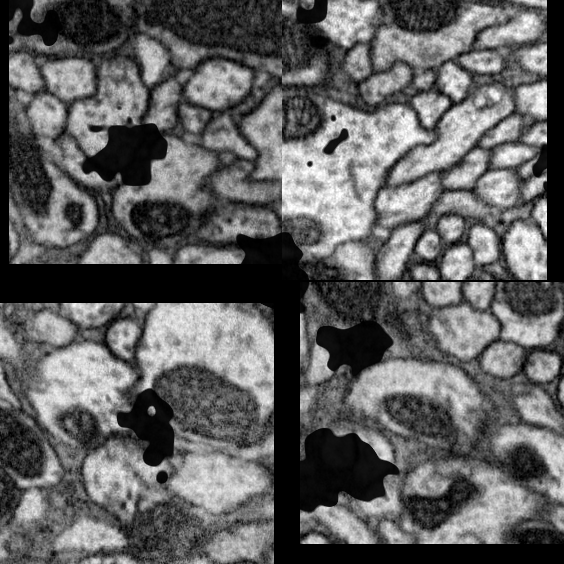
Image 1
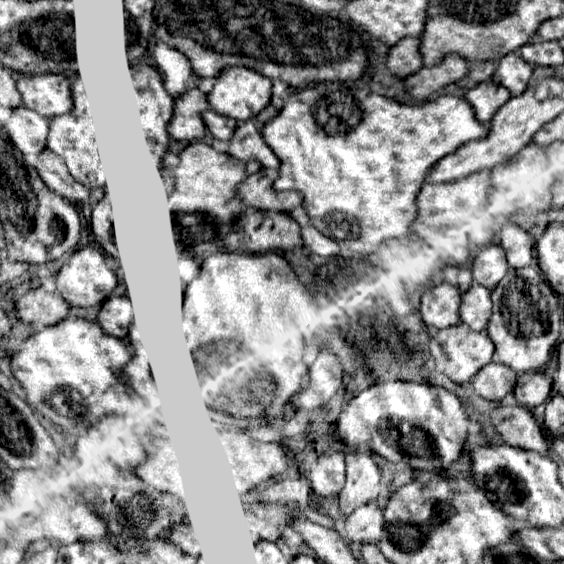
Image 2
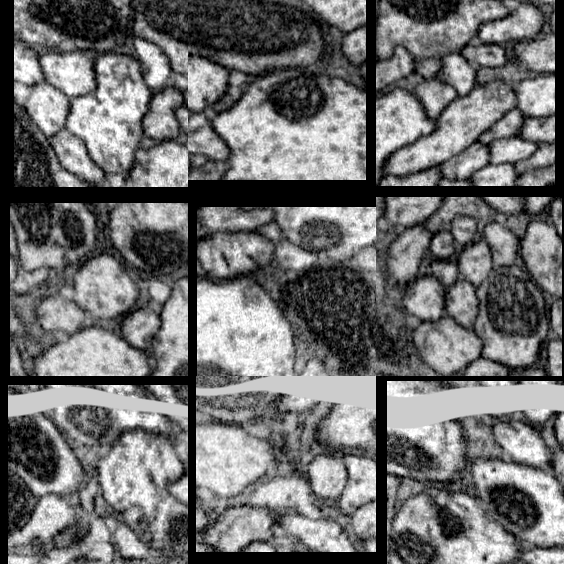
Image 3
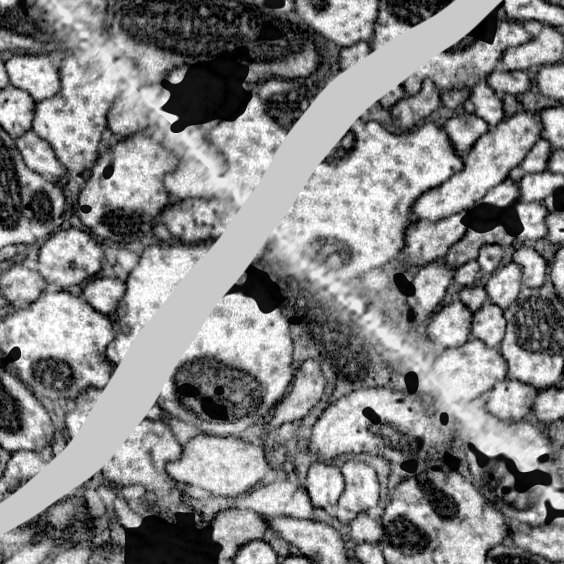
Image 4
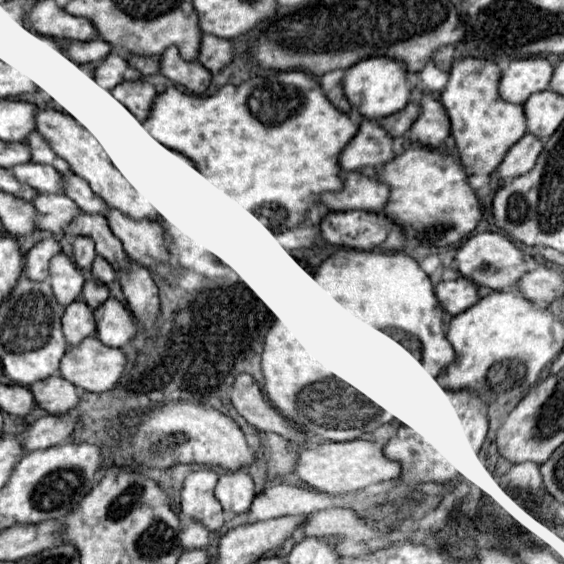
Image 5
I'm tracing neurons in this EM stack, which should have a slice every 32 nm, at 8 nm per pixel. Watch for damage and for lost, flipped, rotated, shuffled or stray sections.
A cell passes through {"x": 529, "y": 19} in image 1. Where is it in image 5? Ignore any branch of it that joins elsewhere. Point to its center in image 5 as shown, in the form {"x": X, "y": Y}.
{"x": 49, "y": 19}

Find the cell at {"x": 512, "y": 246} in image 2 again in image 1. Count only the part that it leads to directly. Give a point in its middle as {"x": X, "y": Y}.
{"x": 482, "y": 241}

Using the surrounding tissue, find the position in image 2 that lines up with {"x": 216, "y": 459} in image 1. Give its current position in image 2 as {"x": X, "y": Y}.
{"x": 239, "y": 440}

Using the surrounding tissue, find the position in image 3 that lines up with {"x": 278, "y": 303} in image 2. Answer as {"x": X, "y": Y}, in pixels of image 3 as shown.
{"x": 252, "y": 327}

